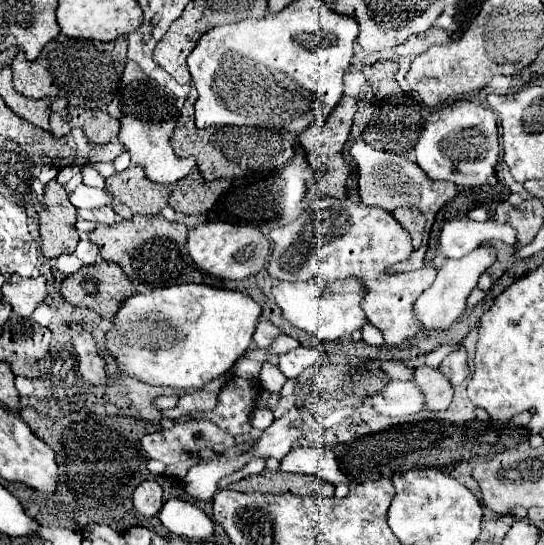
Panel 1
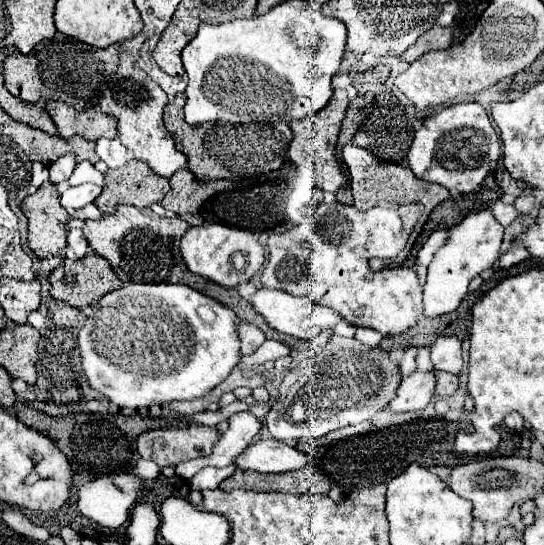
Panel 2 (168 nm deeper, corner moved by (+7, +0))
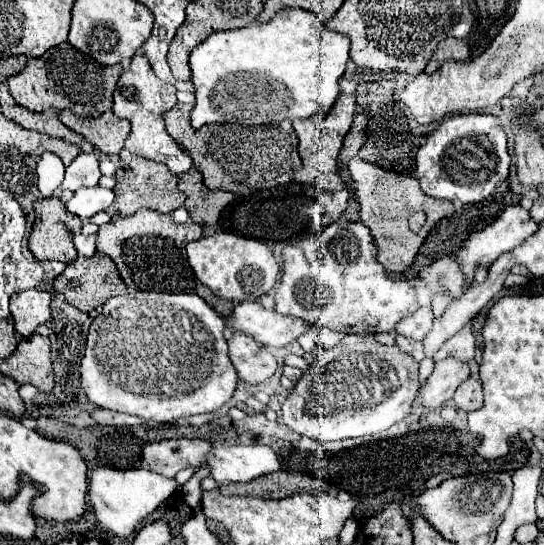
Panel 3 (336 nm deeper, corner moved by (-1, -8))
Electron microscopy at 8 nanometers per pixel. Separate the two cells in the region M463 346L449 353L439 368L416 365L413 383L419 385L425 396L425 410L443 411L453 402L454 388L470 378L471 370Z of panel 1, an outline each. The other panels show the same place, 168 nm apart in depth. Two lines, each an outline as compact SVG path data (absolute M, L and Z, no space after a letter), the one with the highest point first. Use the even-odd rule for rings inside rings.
M459 345L439 365L439 371L447 375L448 381L454 388L470 378L471 370L466 359L466 351L463 346Z
M416 365L413 383L419 385L425 396L425 410L443 411L453 402L454 386L439 368Z

